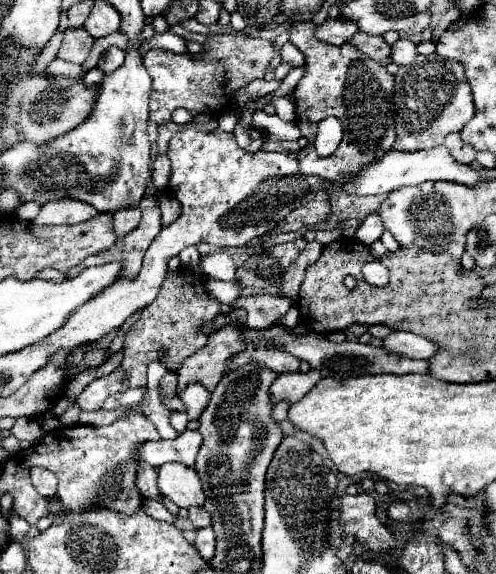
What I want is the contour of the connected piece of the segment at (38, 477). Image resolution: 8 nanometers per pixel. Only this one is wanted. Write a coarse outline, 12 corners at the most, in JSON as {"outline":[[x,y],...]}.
{"outline":[[32,467],[30,477],[38,493],[54,493],[54,475]]}

